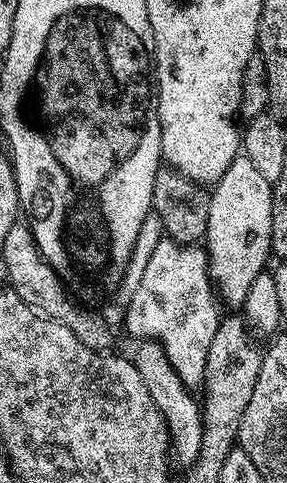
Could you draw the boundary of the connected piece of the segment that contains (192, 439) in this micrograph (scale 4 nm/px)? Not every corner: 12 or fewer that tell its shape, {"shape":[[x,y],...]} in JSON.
{"shape":[[161,345],[133,353],[171,432],[174,463],[201,450],[203,414]]}

